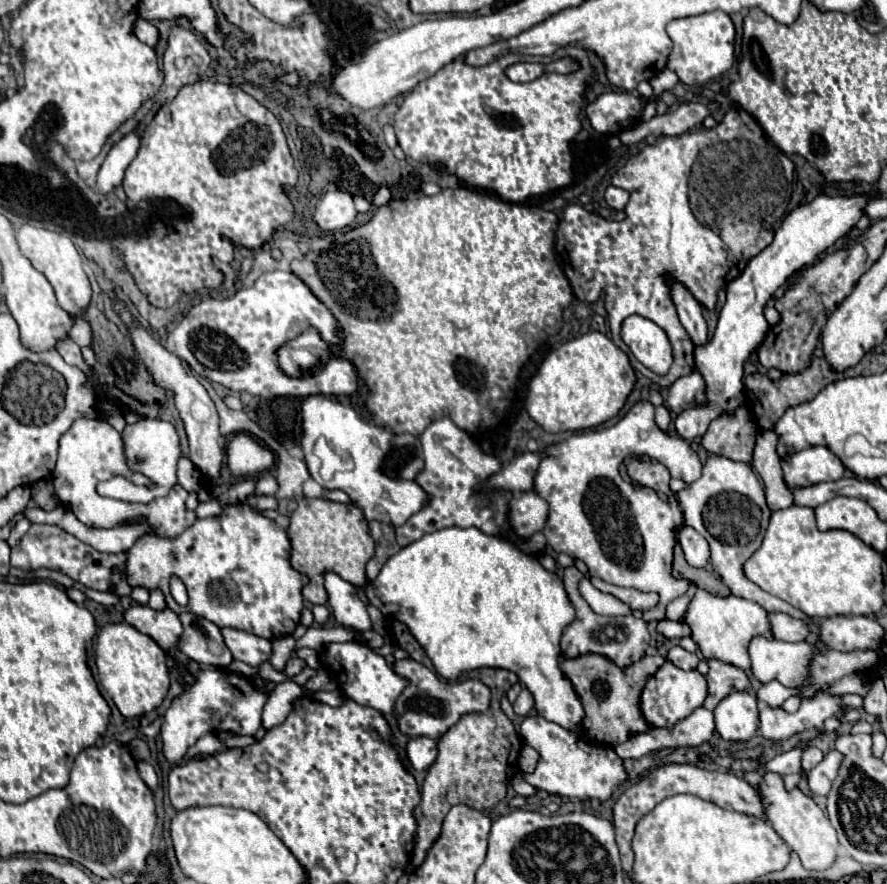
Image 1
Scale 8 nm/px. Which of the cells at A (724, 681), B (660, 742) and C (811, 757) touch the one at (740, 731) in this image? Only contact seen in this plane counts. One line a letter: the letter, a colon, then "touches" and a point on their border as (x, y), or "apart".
A: touches (729, 695)
B: touches (714, 721)
C: apart

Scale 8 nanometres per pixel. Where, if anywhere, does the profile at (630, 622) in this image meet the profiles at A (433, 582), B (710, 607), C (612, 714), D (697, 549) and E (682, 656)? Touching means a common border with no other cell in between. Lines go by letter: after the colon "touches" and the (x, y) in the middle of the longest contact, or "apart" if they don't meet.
A: touches (574, 611)
B: apart
C: touches (607, 658)
D: apart
E: apart

